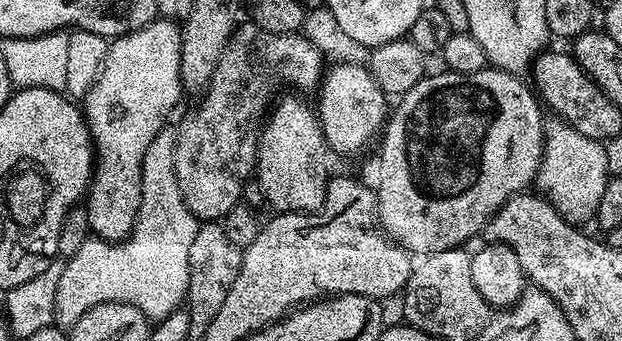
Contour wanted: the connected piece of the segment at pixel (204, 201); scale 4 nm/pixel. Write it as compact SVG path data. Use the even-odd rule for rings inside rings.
M251 24L241 25L222 52L222 60L218 62L212 83L199 99L200 107L178 126L174 172L178 176L178 188L186 208L190 208L190 212L201 223L227 219L233 208L241 205L249 185L248 177L251 179L256 172L260 131L269 113L270 103L281 93L279 90L283 86L293 86L296 92L315 91L321 85L326 73L324 58L319 48L304 36L300 32L271 34Z

